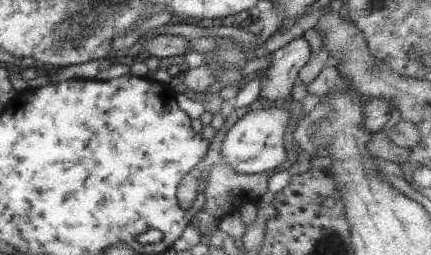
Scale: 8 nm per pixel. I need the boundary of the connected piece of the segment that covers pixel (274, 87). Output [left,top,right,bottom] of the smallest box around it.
[260,37,311,104]

